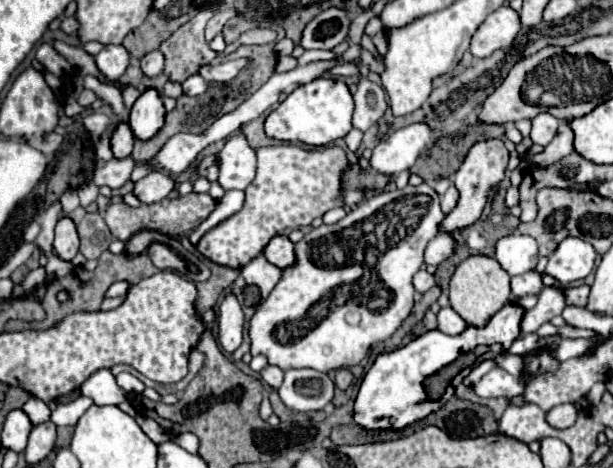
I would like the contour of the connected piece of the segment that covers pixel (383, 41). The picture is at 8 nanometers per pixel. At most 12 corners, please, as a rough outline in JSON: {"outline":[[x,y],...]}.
{"outline":[[373,17],[364,33],[371,37],[380,55],[388,51],[380,17]]}

